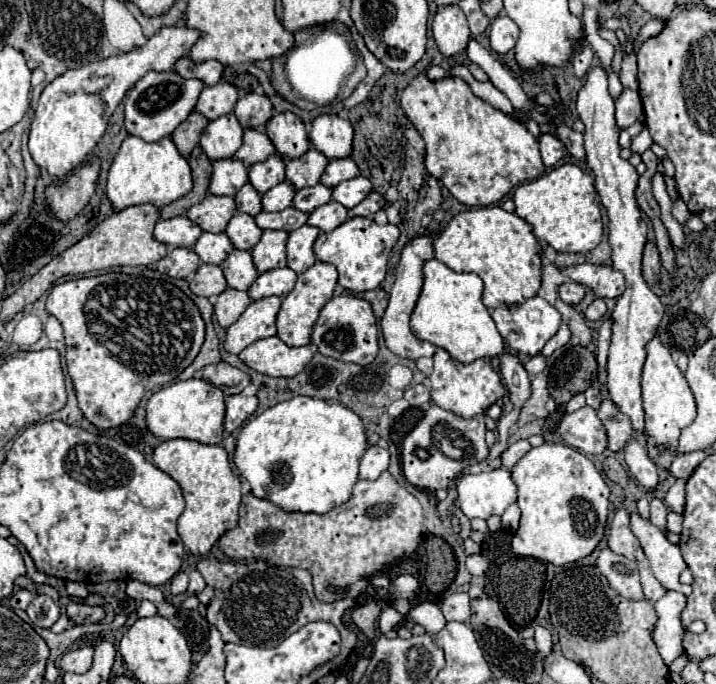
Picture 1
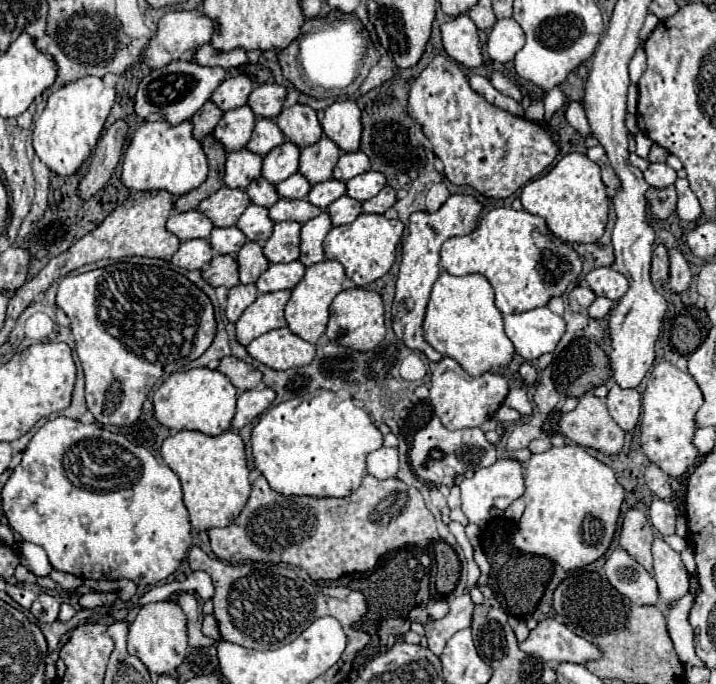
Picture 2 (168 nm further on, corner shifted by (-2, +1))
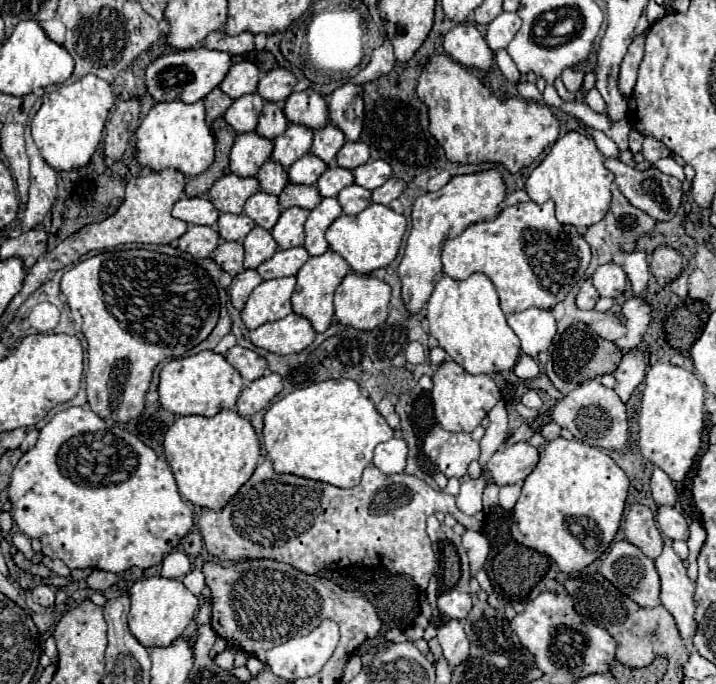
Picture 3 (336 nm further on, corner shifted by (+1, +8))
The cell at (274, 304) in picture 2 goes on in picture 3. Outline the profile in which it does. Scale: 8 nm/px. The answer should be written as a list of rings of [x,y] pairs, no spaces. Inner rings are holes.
[[[274,278],[264,280],[260,286],[256,286],[242,310],[244,324],[254,330],[266,322],[276,322],[292,312],[290,296],[294,292],[296,278]]]

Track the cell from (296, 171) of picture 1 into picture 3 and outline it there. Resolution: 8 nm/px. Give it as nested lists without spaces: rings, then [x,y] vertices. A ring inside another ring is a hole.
[[[328,124],[328,126],[324,126],[324,128],[320,128],[320,130],[314,132],[312,154],[320,156],[326,164],[332,166],[334,160],[336,160],[336,152],[344,146],[344,142],[346,142],[344,132],[338,126]]]

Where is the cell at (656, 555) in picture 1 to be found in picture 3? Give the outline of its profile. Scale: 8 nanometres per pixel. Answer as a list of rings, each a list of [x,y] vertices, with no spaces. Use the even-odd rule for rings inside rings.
[[[666,544],[662,554],[656,558],[656,568],[662,580],[662,606],[674,616],[680,636],[690,646],[696,632],[694,582],[686,576],[686,568],[670,544]]]

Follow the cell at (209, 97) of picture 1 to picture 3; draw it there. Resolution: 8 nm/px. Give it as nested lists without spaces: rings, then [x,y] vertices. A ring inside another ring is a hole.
[[[238,62],[230,68],[230,72],[226,74],[224,82],[220,84],[222,92],[228,94],[230,98],[240,98],[240,96],[246,96],[246,94],[252,94],[256,92],[256,86],[258,86],[258,66],[252,64],[252,62]]]

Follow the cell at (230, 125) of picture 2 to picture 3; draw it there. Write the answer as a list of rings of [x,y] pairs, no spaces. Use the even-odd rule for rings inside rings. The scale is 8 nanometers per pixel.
[[[256,92],[240,96],[226,110],[224,118],[226,118],[226,122],[232,128],[236,128],[238,134],[242,134],[242,132],[254,132],[256,124],[258,124],[258,116],[262,112],[262,104],[264,104],[264,100]]]

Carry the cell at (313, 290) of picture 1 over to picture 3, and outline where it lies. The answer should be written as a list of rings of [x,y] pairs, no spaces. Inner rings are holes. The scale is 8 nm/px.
[[[328,250],[328,252],[320,254],[320,256],[312,256],[312,258],[300,268],[300,272],[296,274],[298,284],[296,284],[296,290],[294,290],[294,294],[292,294],[292,308],[294,308],[296,314],[308,318],[308,320],[312,322],[312,326],[314,326],[316,332],[326,332],[326,330],[328,330],[328,326],[330,326],[330,322],[332,322],[332,318],[334,318],[334,306],[332,306],[334,290],[338,288],[338,284],[342,282],[342,278],[344,278],[348,272],[350,272],[348,262],[346,262],[340,254]]]

